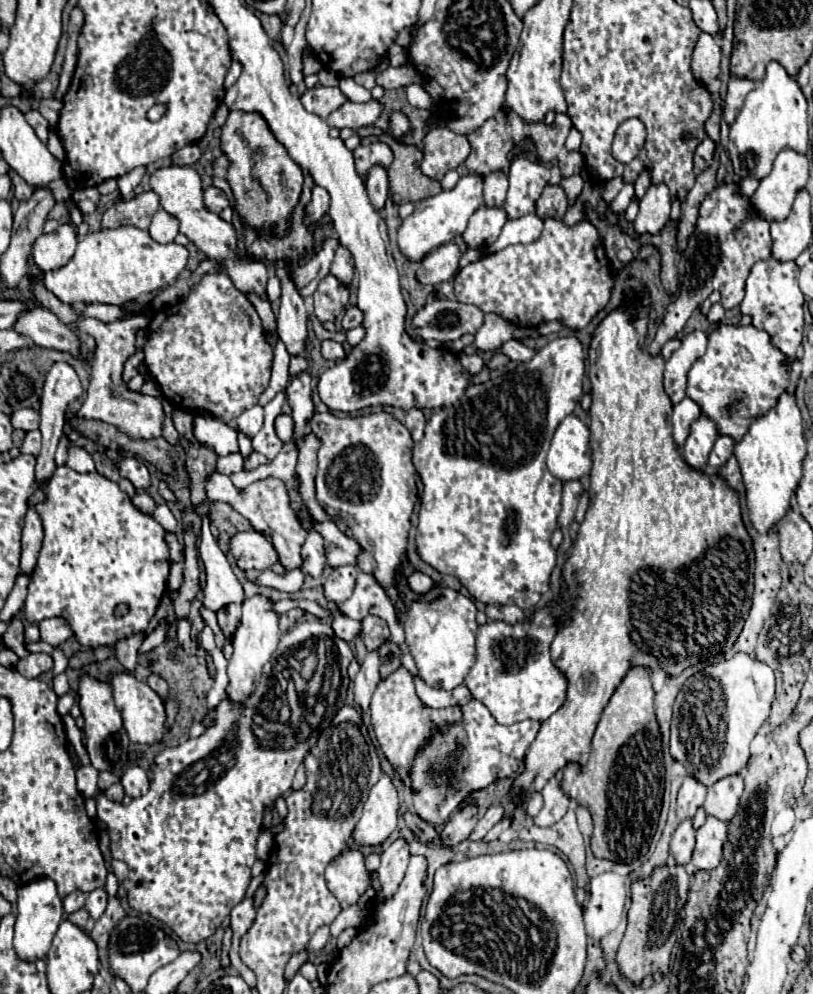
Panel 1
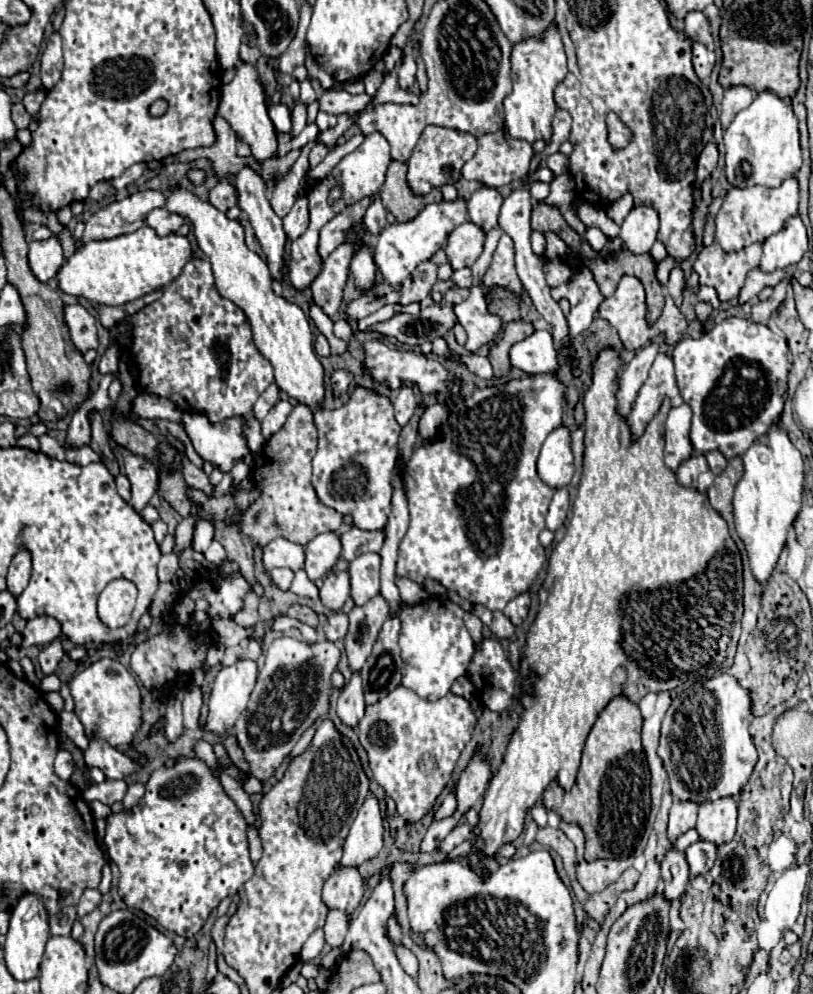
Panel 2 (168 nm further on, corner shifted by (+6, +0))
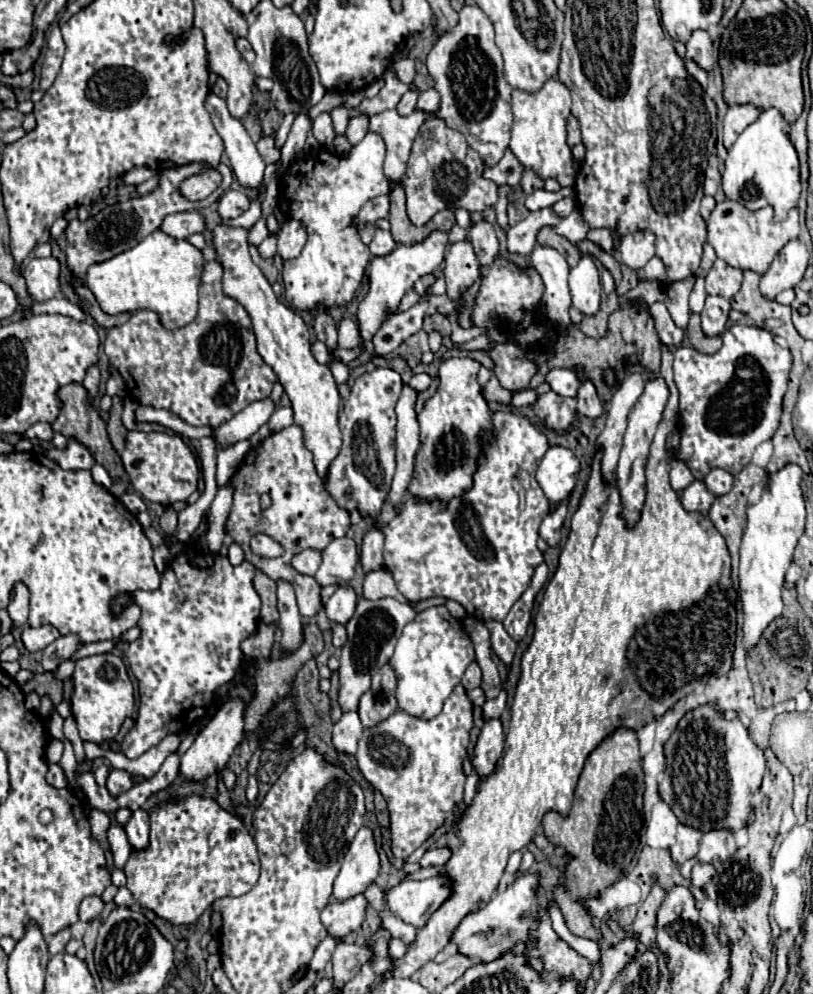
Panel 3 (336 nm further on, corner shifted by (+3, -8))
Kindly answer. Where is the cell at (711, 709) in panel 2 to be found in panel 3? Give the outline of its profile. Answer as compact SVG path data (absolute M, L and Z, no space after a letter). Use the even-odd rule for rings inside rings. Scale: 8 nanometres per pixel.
M699 706L697 710L687 712L665 748L667 768L665 778L659 784L661 800L675 812L681 824L697 828L699 832L709 830L731 830L737 832L747 826L751 810L751 796L761 786L761 778L765 772L765 756L759 746L749 738L747 728L741 720L723 720L721 714L711 706Z

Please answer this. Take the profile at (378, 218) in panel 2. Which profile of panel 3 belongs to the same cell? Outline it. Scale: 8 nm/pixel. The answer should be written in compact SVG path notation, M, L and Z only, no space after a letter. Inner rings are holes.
M377 230L373 242L369 244L369 250L373 256L387 256L389 252L393 252L395 248L395 240L391 238L391 234L387 230Z

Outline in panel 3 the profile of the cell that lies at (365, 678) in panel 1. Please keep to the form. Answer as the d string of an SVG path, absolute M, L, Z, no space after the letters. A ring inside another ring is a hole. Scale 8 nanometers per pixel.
M345 712L341 720L333 726L333 746L337 748L337 752L355 754L361 732L363 732L363 724L359 720L359 714Z

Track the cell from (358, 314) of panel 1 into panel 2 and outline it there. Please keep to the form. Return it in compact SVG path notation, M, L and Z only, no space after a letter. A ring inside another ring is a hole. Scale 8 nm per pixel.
M390 292L388 296L382 296L382 298L376 298L374 294L364 294L352 302L348 302L346 306L346 314L350 320L360 320L360 318L366 318L368 314L376 312L378 308L382 308L384 304L394 304L398 302L400 294L398 292Z

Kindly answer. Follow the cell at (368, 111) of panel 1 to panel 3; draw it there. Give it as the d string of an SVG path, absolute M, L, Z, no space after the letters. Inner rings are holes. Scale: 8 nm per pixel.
M429 88L429 90L425 90L425 92L419 94L417 106L421 110L437 110L439 104L441 104L441 96L439 96L439 92L435 88Z

